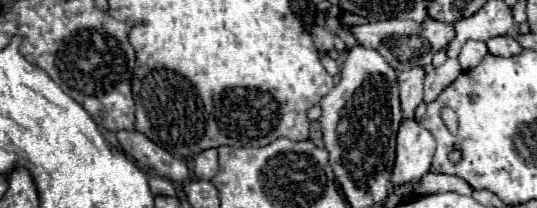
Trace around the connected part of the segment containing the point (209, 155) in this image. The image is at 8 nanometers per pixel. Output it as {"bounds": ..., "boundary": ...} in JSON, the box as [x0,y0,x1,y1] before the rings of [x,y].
{"bounds":[194,149,218,181],"boundary":[[[206,149],[202,151],[196,161],[194,161],[194,175],[198,179],[210,181],[218,171],[218,151],[216,149]]]}

